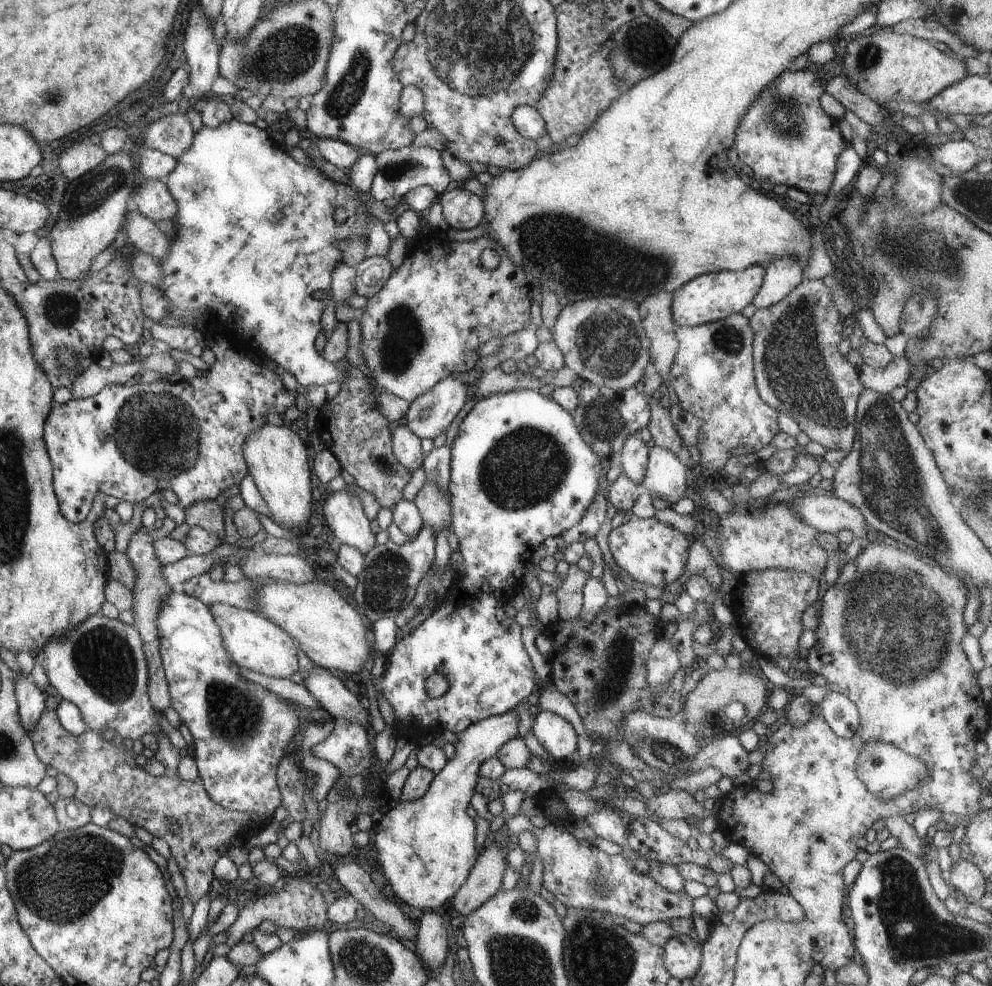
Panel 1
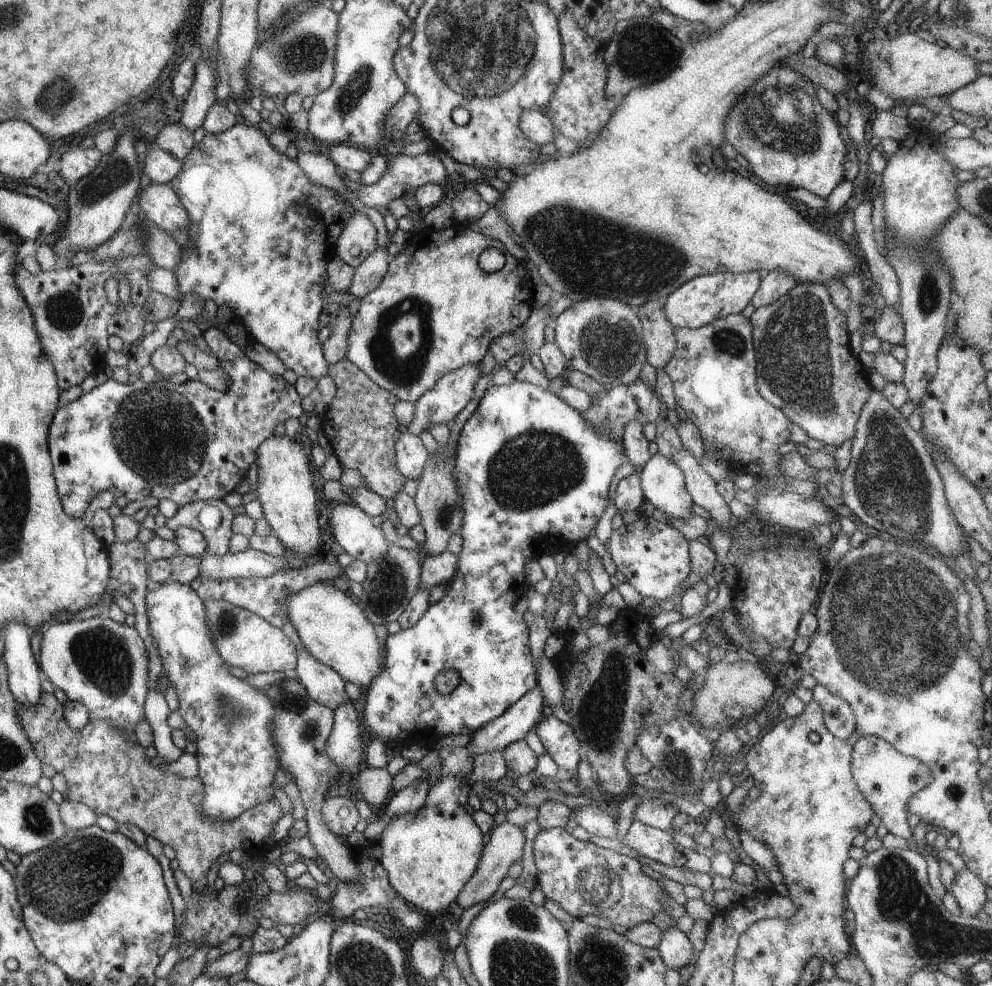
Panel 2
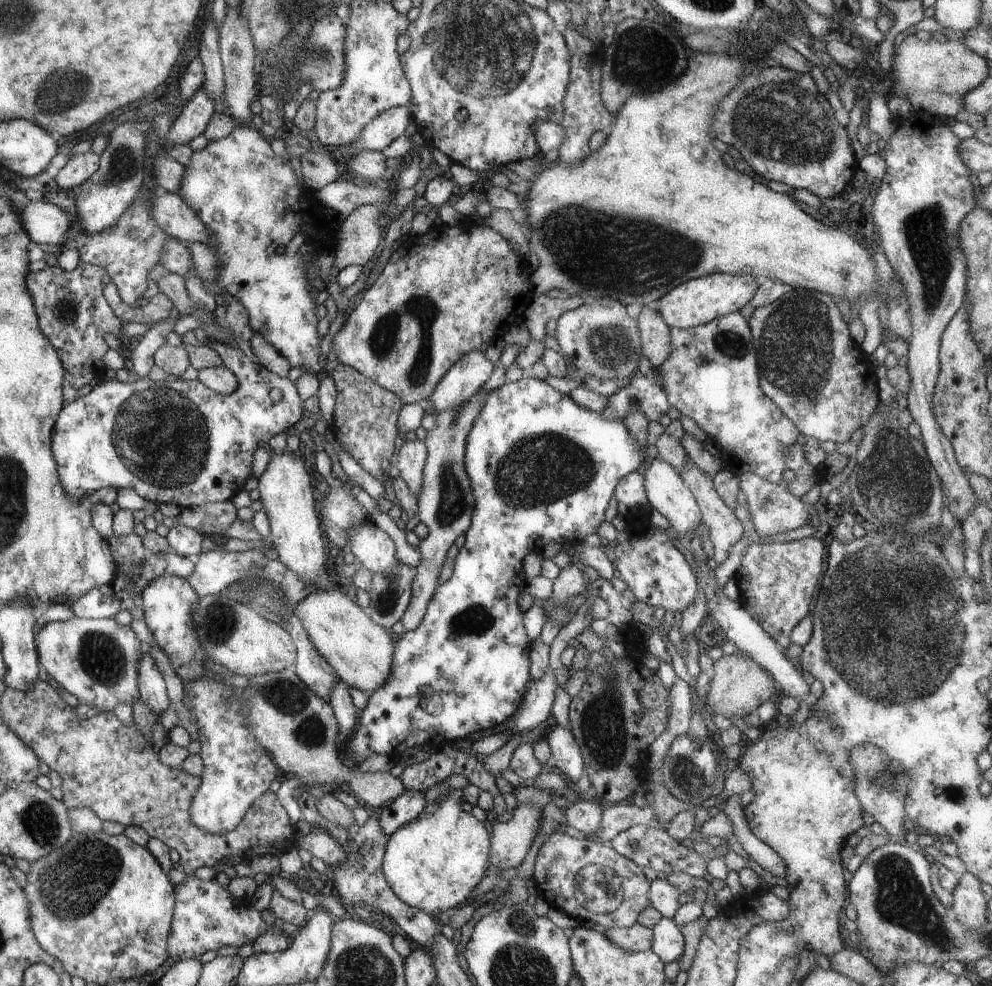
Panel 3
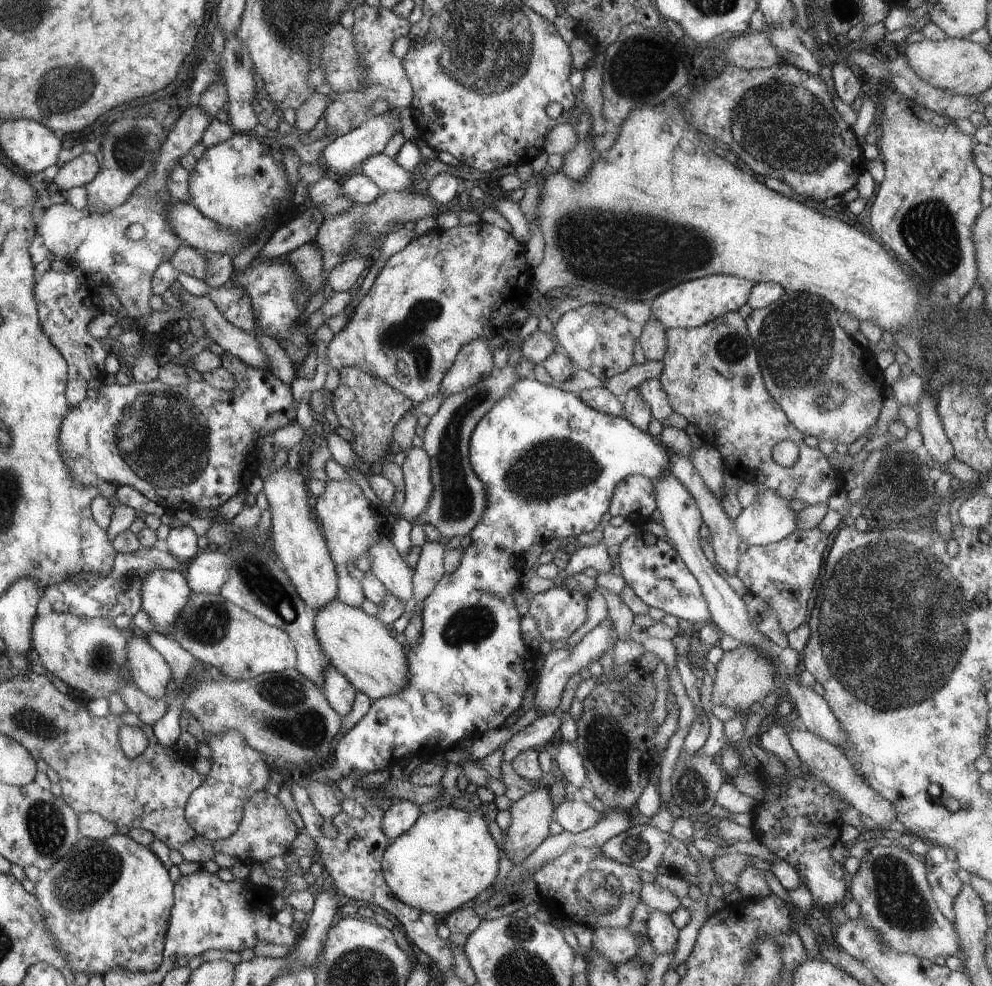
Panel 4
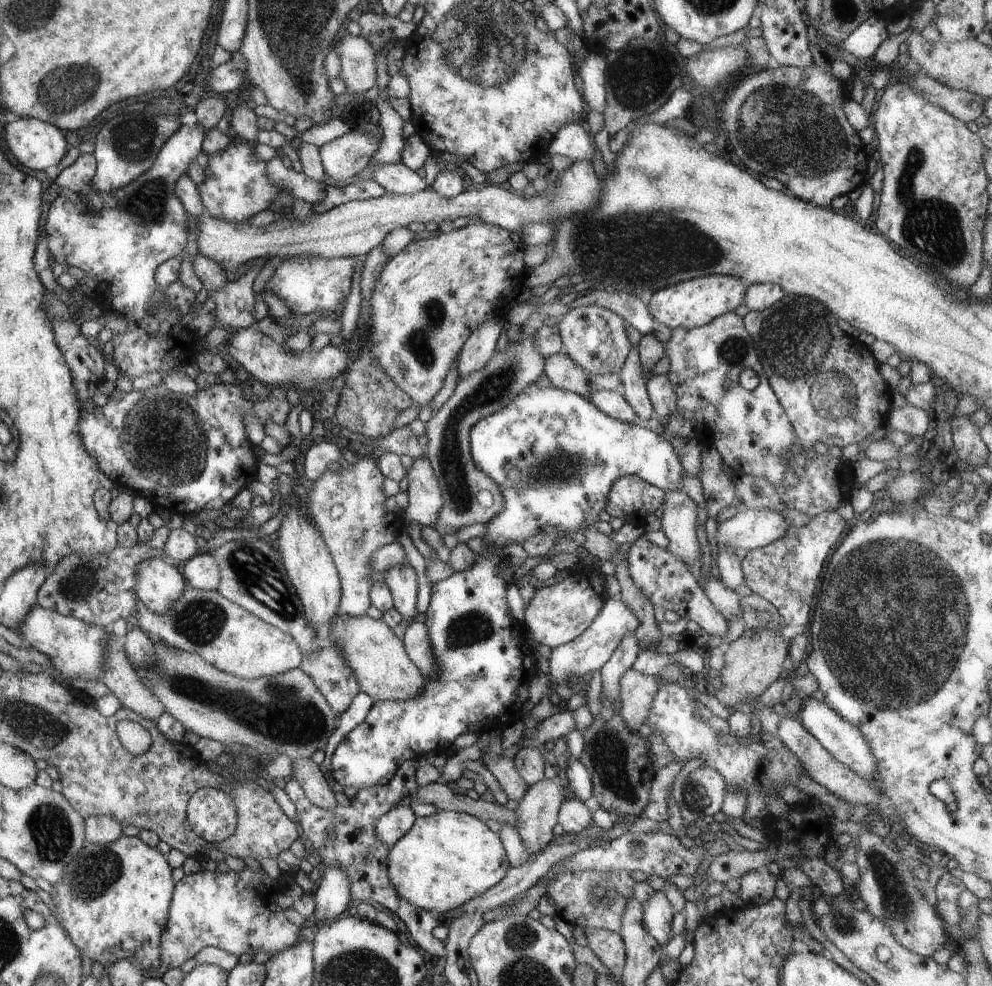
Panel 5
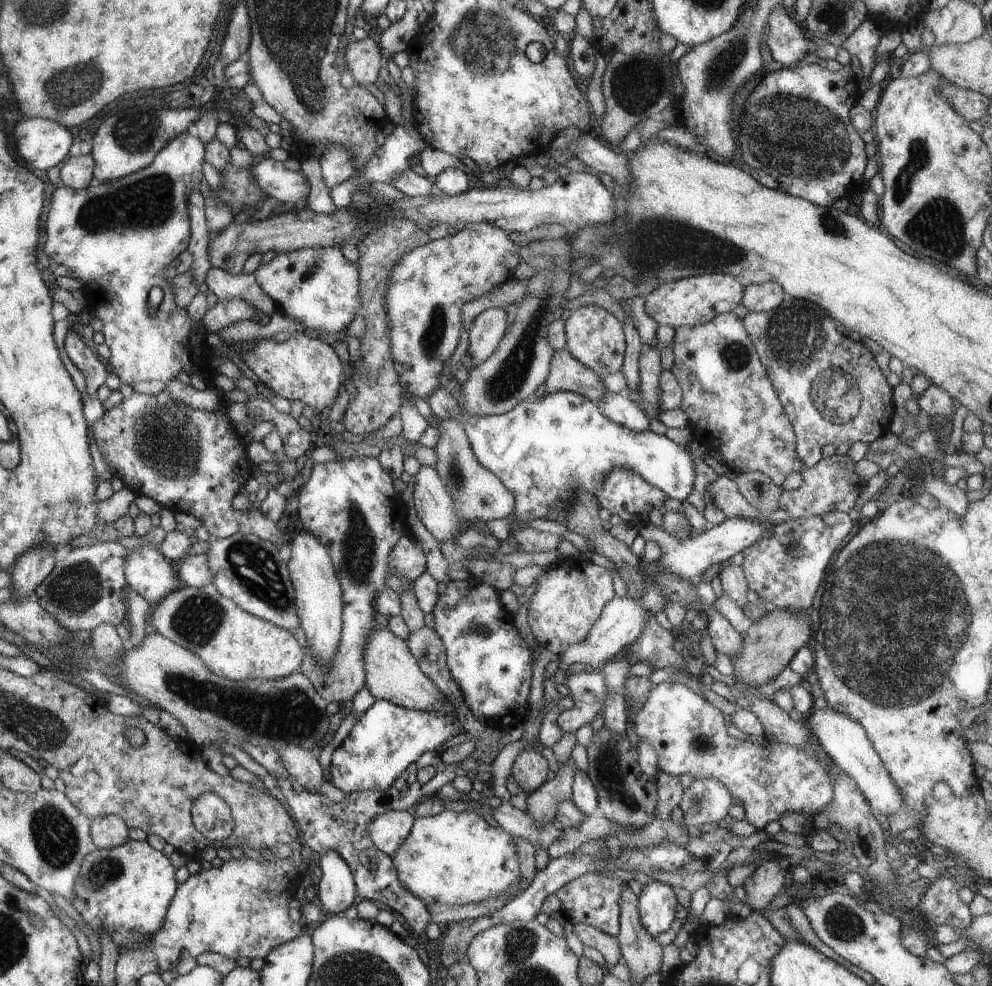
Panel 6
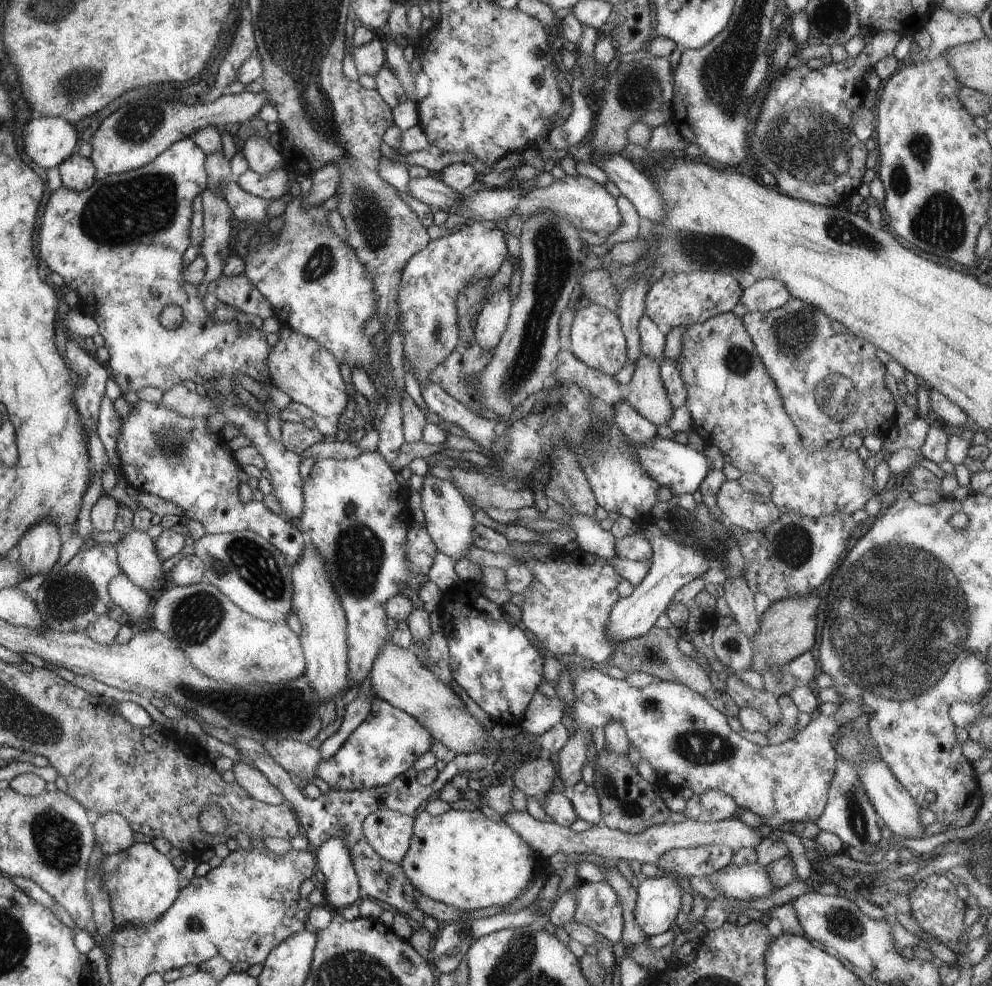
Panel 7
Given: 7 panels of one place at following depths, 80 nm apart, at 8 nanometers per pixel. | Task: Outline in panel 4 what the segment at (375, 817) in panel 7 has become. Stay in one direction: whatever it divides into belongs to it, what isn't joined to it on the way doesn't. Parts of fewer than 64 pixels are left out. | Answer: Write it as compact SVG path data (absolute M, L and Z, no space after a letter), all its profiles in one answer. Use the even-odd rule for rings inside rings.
M396 800L388 810L382 812L382 830L392 840L409 829L420 816L420 805L411 800Z

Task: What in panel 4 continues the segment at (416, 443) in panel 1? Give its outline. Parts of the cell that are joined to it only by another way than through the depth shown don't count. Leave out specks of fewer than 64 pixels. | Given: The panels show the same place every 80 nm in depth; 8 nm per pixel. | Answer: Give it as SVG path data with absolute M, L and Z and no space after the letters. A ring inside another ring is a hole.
M422 446L407 450L401 465L405 484L405 503L397 514L410 522L421 516L430 502L433 484L431 481L430 457Z

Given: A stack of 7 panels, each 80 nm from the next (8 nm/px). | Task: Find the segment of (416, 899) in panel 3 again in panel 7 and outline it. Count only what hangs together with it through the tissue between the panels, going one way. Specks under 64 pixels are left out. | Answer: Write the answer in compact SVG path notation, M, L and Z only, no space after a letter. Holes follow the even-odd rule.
M450 809L447 810L444 814L441 815L436 815L436 816L432 816L431 814L428 814L426 811L424 810L418 810L416 812L416 814L414 815L415 821L413 824L413 835L412 835L412 840L409 846L409 851L406 852L405 857L402 859L402 862L399 864L402 867L402 870L404 871L405 874L405 878L408 878L408 881L410 881L410 884L412 884L412 886L415 888L416 891L420 891L424 896L427 896L428 898L431 898L432 900L438 901L438 902L443 902L446 903L447 905L452 905L455 909L460 909L463 910L464 912L466 911L470 911L473 912L476 909L480 909L480 908L486 908L488 906L500 906L500 905L504 905L504 904L508 904L510 902L512 902L512 900L518 896L522 890L527 890L526 886L528 886L528 884L530 884L531 886L531 882L533 880L535 880L535 878L537 877L537 875L539 874L539 872L543 869L543 859L548 859L548 858L544 858L541 857L540 855L537 854L537 852L530 846L527 845L526 842L524 842L524 840L522 840L521 836L518 836L514 830L512 830L506 823L502 822L502 821L498 821L496 822L496 820L492 821L490 819L488 819L481 811L480 809L475 810L475 811L463 811L463 810L454 810L454 809Z

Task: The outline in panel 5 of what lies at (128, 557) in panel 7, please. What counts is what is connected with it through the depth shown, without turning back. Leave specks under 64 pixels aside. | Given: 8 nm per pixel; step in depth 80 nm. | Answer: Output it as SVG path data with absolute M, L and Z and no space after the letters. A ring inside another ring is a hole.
M161 558L143 560L137 568L135 591L143 608L157 615L166 614L188 589L177 564Z

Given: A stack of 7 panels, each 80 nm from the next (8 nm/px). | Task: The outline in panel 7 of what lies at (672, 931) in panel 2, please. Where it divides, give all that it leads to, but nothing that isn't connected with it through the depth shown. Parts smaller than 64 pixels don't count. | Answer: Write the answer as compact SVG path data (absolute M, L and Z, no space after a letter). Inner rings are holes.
M660 869L660 877L647 877L640 881L640 886L637 888L637 899L635 906L635 921L643 933L647 937L659 935L674 928L674 919L680 912L680 899L682 898L683 890L678 886L676 875L673 871Z

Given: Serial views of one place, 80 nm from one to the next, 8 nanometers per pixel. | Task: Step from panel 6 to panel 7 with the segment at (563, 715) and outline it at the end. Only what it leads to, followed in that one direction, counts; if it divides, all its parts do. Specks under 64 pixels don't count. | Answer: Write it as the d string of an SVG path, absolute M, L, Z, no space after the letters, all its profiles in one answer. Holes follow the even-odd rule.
M570 664L566 666L566 670L572 678L575 694L571 716L576 728L603 727L611 720L621 720L629 741L639 750L641 758L651 764L658 778L674 779L678 785L692 788L694 793L720 789L735 800L738 810L760 816L763 825L767 827L778 827L785 822L815 822L822 814L828 800L830 781L837 767L838 758L831 736L842 722L838 722L836 718L817 711L804 730L798 731L795 737L780 745L758 746L732 731L727 716L687 686L662 681L637 688L596 668Z

